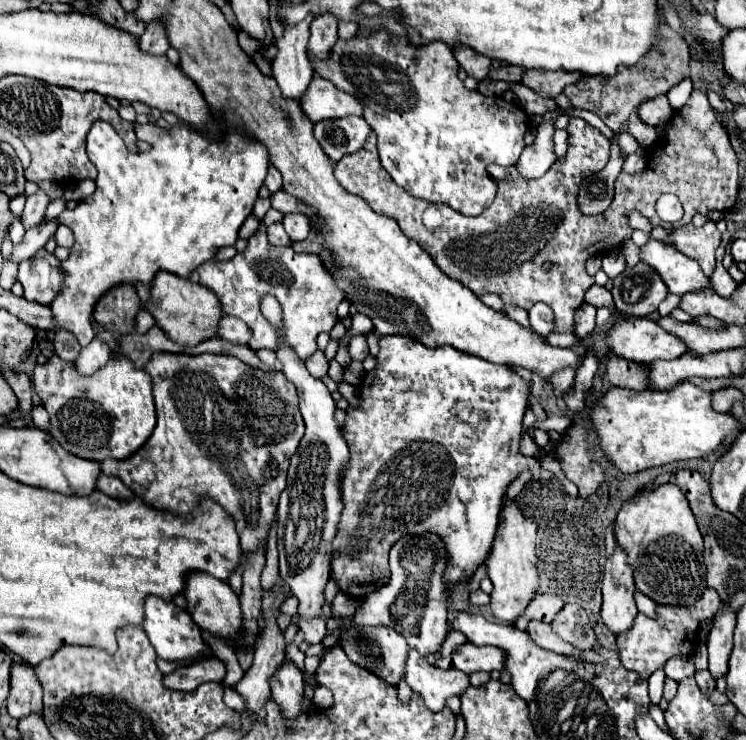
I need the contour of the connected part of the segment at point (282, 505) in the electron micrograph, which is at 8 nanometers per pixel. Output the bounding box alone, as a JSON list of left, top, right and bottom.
[277,348,349,616]

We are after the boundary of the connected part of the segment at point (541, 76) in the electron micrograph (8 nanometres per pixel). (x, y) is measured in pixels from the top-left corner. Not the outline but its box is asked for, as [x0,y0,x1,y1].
[521,68,581,98]

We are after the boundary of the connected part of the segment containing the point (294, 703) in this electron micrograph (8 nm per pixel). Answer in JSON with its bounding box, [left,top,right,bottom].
[269,660,303,718]

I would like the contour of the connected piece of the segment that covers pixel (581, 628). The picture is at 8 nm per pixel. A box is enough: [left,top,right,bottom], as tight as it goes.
[551,604,595,648]

